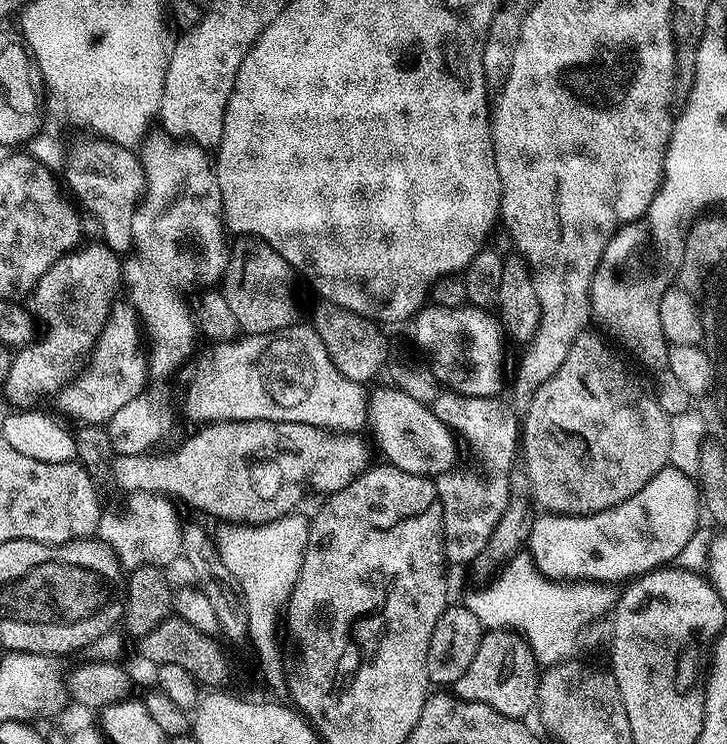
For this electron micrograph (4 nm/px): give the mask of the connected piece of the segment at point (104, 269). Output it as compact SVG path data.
M103 242L95 243L85 243L68 252L58 258L58 262L54 262L54 266L46 270L46 274L42 274L30 297L30 310L33 315L42 314L46 322L60 322L60 318L70 322L84 322L86 334L96 332L98 326L106 326L108 315L118 296L116 287L119 289L122 284L121 257L111 252Z

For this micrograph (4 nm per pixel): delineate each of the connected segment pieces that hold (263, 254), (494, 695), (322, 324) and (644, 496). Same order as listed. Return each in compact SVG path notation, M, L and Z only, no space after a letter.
M240 236L231 241L228 267L222 277L222 291L234 318L238 318L241 333L264 335L297 323L292 276L294 269L288 265L286 258L282 258L282 254L274 251L265 240L256 236Z
M488 630L485 631L478 646L478 654L474 654L466 674L458 678L454 692L461 700L482 702L507 716L524 718L531 708L533 711L537 707L537 683L538 663L524 637L511 630Z
M321 299L319 303L320 305L312 312L310 324L321 336L334 366L346 378L352 380L367 382L366 380L374 379L388 356L388 340L384 337L385 329L377 321L368 320L362 314L354 314L354 310L346 310L329 300Z
M667 467L634 498L626 498L616 508L602 510L589 516L558 516L555 514L540 514L533 519L532 529L528 535L526 551L532 557L536 568L545 578L557 582L616 582L612 580L631 581L639 578L645 572L654 572L657 568L671 565L680 552L689 547L692 535L696 532L696 523L702 515L701 492L695 480L688 477L682 470Z

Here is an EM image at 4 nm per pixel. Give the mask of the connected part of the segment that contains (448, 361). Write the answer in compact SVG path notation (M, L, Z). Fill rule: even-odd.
M425 306L416 313L416 344L428 355L427 362L445 389L456 392L460 396L496 396L500 392L500 367L504 364L504 348L500 345L502 329L497 317L491 311L475 306L458 308L438 308Z

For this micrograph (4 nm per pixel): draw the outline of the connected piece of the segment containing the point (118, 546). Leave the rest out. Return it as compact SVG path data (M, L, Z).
M134 494L129 500L128 508L132 516L101 515L98 529L99 539L112 548L120 559L121 567L124 570L145 567L166 568L166 565L174 560L179 561L182 556L180 551L182 520L176 517L177 505L167 497L152 497L148 494Z

